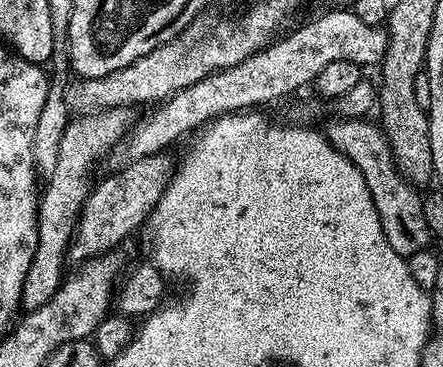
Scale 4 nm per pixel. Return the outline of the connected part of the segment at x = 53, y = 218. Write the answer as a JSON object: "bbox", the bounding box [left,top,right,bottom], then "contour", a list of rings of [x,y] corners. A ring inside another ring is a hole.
{"bbox":[21,108,127,312],"contour":[[[108,108],[105,111],[90,115],[79,115],[71,119],[61,129],[62,137],[58,140],[58,165],[50,176],[50,185],[45,185],[38,203],[38,241],[36,254],[32,258],[32,266],[24,278],[21,307],[26,312],[35,312],[44,302],[48,302],[56,294],[56,290],[64,283],[62,267],[68,264],[70,242],[74,239],[74,230],[78,226],[78,215],[86,197],[92,188],[86,185],[86,171],[94,164],[97,156],[102,156],[114,143],[127,135],[127,114],[122,108]]]}

